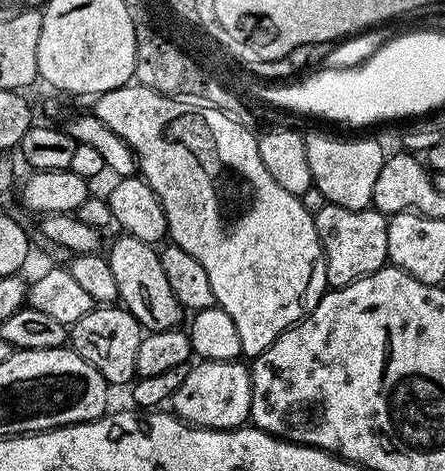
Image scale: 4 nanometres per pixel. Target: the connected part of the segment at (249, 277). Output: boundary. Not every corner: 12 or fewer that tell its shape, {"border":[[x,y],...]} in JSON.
{"border":[[129,85],[135,153],[256,359],[329,290],[315,218],[257,136]]}

